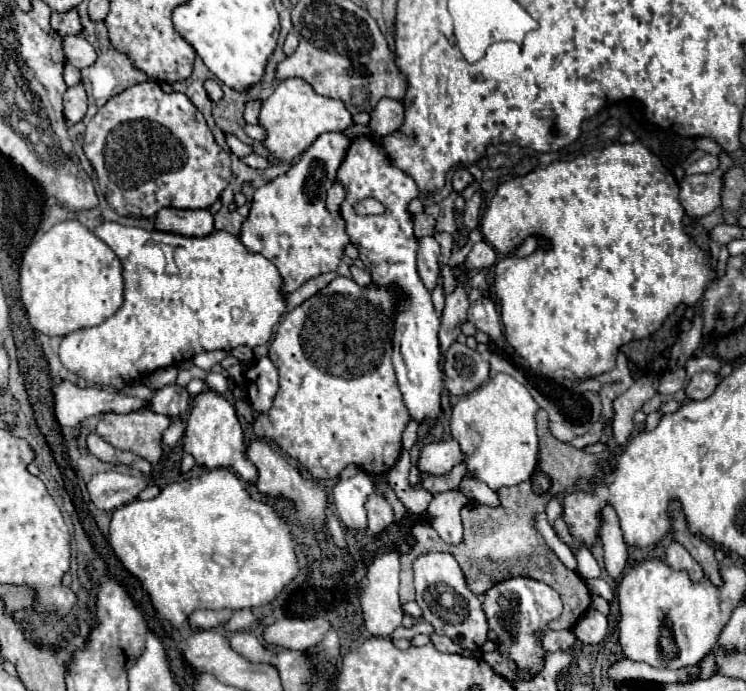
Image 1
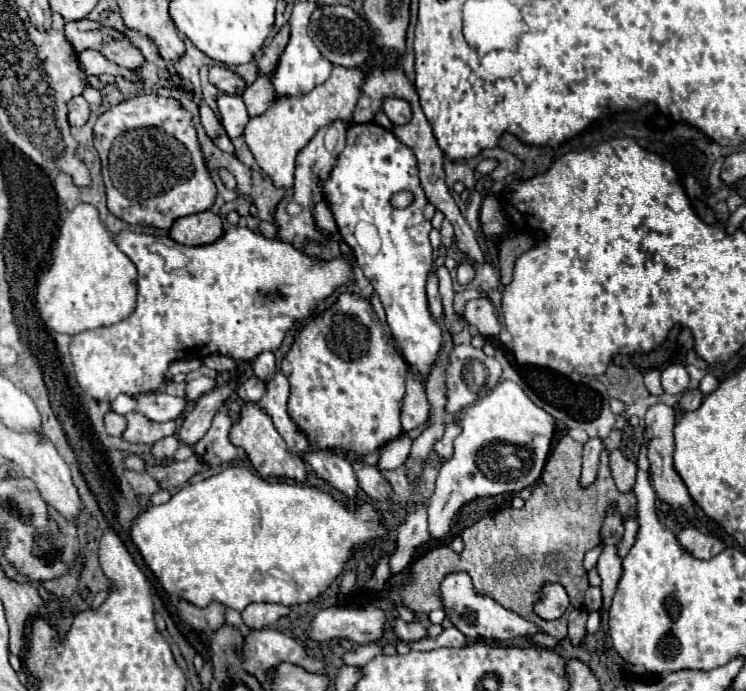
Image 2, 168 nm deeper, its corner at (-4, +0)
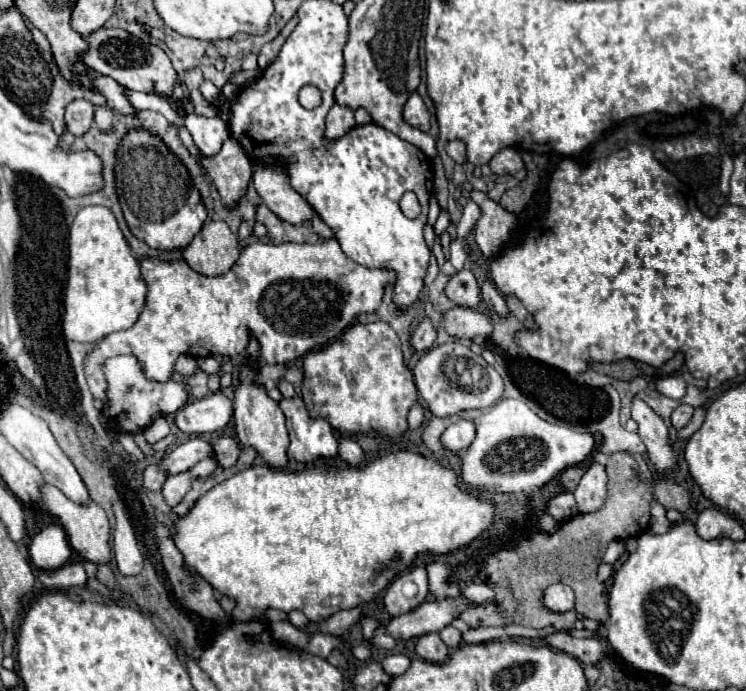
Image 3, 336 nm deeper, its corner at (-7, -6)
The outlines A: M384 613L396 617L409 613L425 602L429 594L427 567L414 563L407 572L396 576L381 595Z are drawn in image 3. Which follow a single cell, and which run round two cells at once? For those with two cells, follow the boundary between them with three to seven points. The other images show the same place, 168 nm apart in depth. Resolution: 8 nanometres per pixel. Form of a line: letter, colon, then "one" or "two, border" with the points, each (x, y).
A: one

